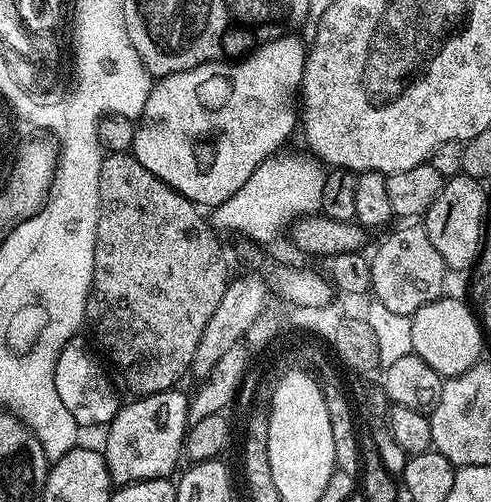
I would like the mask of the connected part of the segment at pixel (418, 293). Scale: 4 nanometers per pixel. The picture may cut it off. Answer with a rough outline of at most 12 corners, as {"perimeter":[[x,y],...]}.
{"perimeter":[[421,224],[370,259],[373,300],[395,315],[443,296],[448,270]]}

